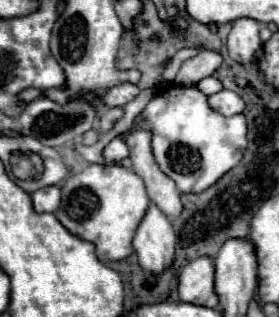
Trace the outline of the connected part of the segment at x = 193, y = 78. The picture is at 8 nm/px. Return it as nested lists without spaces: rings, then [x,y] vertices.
[[[201,49],[195,57],[187,59],[182,64],[177,77],[175,77],[175,83],[181,83],[181,85],[187,85],[187,87],[193,87],[197,85],[201,79],[205,79],[207,75],[213,75],[219,65],[223,63],[223,55],[219,51],[213,51],[213,49]]]

